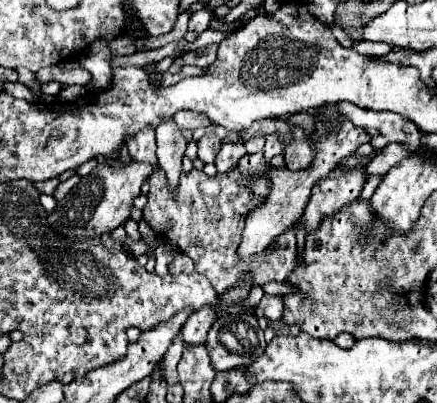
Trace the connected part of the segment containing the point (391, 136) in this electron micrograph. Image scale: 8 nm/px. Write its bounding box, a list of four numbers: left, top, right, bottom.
[335,103,419,149]

